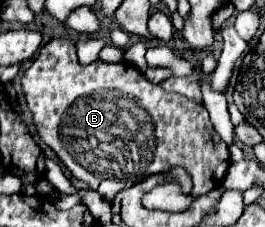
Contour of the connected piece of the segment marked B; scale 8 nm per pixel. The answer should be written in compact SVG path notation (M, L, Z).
M53 39L41 47L37 59L23 75L23 93L41 139L59 155L77 179L99 191L107 203L111 203L121 189L131 187L153 173L167 173L173 167L189 171L193 179L189 199L193 201L195 197L219 187L225 179L225 171L229 169L229 149L213 129L203 103L191 101L179 93L163 91L159 85L147 81L131 63L95 61L91 65L81 65L71 39Z

